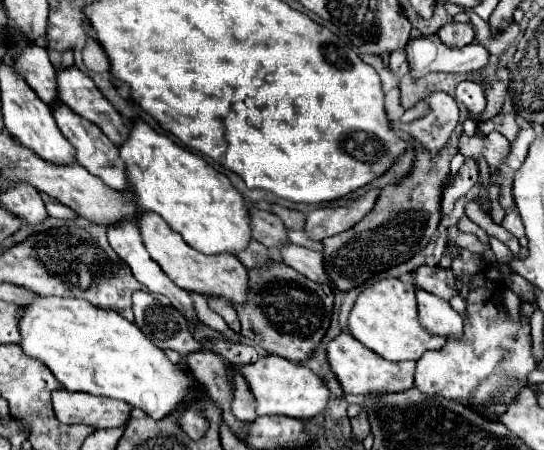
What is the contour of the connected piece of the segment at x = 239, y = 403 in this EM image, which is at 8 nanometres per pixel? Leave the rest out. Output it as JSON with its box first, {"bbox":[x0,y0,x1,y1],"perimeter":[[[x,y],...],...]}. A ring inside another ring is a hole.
{"bbox":[233,369,257,421],"perimeter":[[[233,369],[235,375],[235,397],[233,397],[233,415],[239,421],[253,421],[257,419],[257,413],[253,409],[253,397],[249,395],[249,389],[245,387],[245,381],[241,381],[241,375],[237,375],[237,369]]]}

